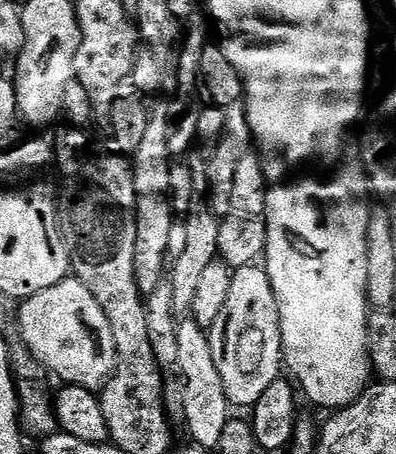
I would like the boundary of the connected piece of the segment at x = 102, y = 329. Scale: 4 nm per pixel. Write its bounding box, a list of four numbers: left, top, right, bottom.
[21,276,117,392]

